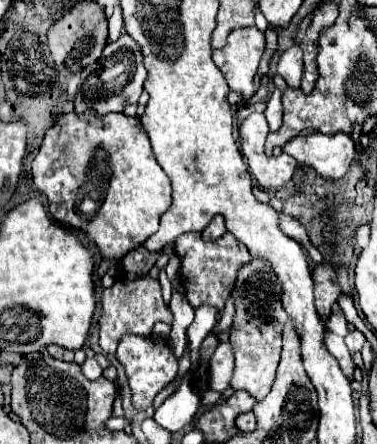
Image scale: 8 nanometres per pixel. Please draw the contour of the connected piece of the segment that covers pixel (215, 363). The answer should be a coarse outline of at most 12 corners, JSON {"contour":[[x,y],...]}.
{"contour":[[220,343],[210,359],[210,389],[230,385],[234,355]]}

